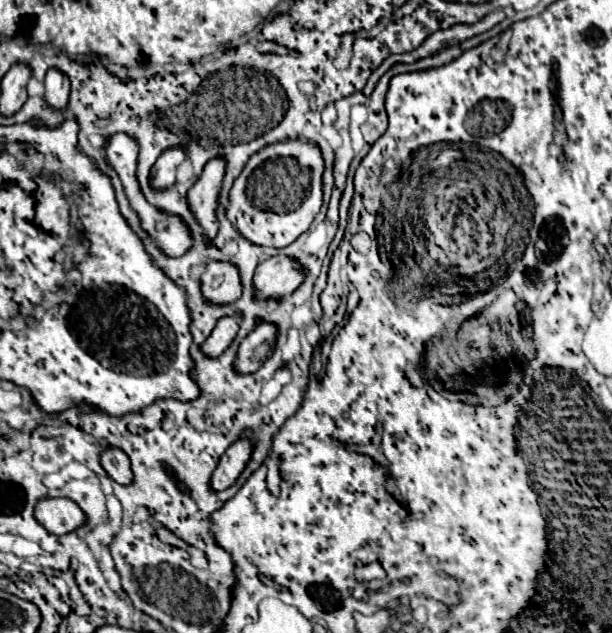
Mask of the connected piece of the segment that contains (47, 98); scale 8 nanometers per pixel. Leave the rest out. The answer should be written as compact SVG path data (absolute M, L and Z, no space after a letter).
M50 70L44 80L44 102L48 108L64 110L68 106L68 94L70 94L70 82L64 74L58 70Z

